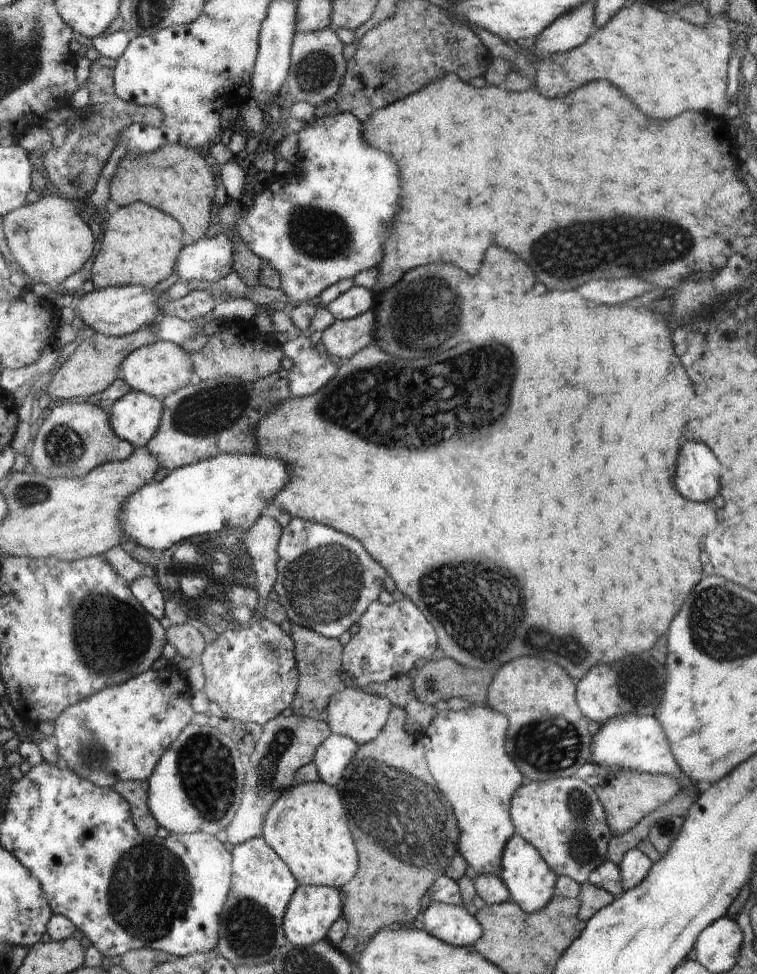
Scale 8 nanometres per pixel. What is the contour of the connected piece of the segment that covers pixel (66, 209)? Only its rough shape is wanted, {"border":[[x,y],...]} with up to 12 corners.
{"border":[[44,193],[5,216],[9,248],[56,288],[99,241],[77,202]]}

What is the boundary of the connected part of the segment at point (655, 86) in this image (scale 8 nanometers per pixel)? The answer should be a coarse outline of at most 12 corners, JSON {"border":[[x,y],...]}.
{"border":[[648,4],[588,44],[537,54],[562,98],[608,78],[646,116],[728,115],[732,36]]}

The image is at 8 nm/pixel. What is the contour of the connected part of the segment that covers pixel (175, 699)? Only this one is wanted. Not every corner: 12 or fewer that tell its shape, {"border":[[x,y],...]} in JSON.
{"border":[[175,664],[71,705],[54,732],[78,776],[149,781],[192,724]]}

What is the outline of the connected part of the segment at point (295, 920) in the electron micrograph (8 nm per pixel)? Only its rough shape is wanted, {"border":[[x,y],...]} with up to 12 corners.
{"border":[[298,885],[283,918],[288,943],[326,939],[343,914],[340,892]]}

